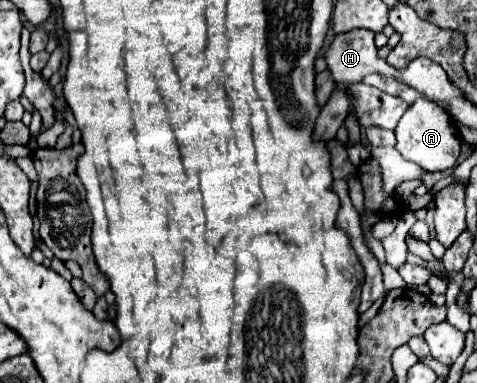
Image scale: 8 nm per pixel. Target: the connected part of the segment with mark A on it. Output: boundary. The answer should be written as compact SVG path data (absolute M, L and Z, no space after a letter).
M419 99L417 103L413 103L409 107L409 111L399 119L397 127L395 127L395 137L397 137L397 151L407 159L417 163L421 169L433 173L433 171L447 171L453 169L453 165L459 159L461 153L461 133L457 129L457 125L453 123L453 119L449 115L445 115L443 109L439 109L439 105L427 101L427 99Z

